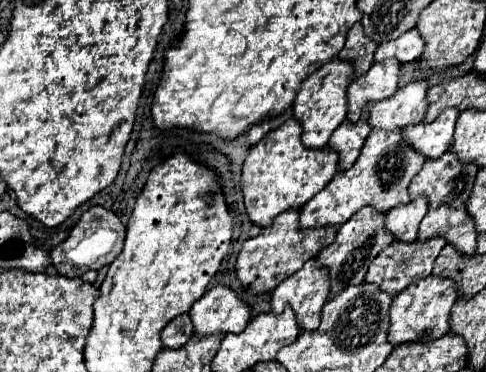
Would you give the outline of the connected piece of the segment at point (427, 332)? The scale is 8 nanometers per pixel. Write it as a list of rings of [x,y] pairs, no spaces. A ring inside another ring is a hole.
[[[424,277],[404,289],[400,295],[394,297],[390,305],[390,331],[388,331],[388,343],[402,345],[402,343],[416,343],[424,337],[428,339],[440,339],[448,333],[448,319],[450,309],[456,303],[458,293],[454,287],[454,281],[442,279],[442,277]]]

